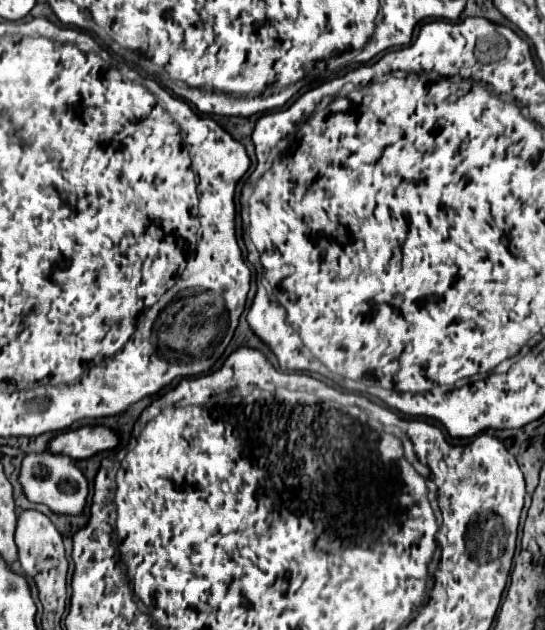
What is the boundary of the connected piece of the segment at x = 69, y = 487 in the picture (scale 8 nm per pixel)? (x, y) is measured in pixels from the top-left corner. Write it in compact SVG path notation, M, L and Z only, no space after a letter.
M32 453L26 455L20 469L20 483L26 497L34 503L44 503L56 513L78 515L84 509L88 497L88 483L74 461L66 455L52 455L52 453Z

